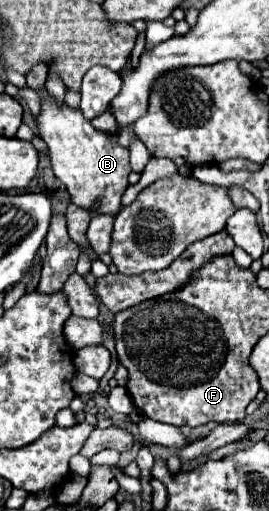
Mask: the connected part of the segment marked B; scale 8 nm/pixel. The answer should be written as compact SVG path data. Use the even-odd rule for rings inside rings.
M47 91L41 93L41 103L43 107L37 117L37 127L41 139L49 147L53 173L65 183L71 201L95 215L117 215L121 211L121 197L129 187L129 151L85 121L79 109L55 105Z

